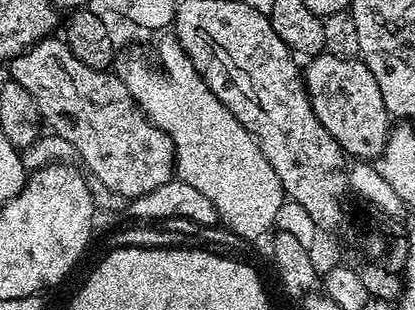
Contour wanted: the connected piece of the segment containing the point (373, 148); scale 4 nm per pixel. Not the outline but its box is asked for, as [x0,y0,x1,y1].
[303,53,391,160]

